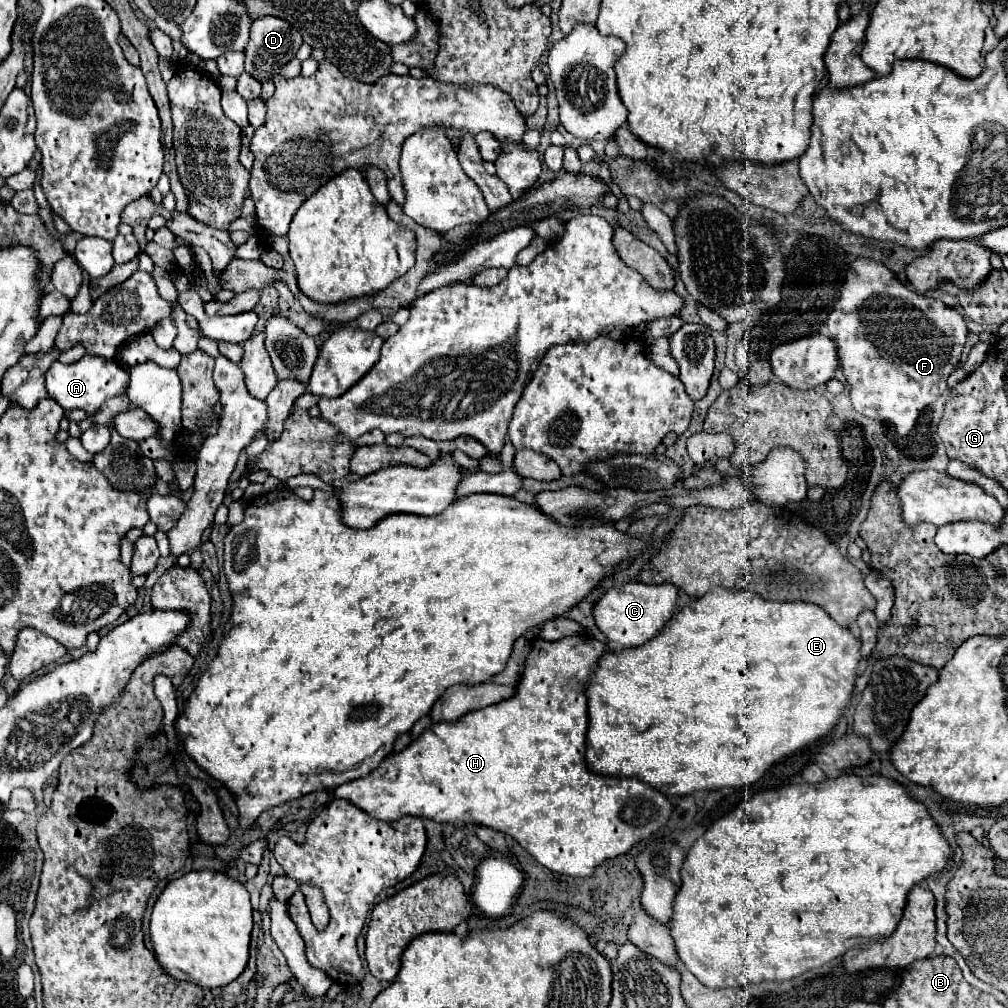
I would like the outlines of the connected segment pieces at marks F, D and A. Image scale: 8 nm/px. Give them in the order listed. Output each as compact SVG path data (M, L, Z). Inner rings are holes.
M864 257L854 259L854 263L848 267L842 285L842 295L834 311L828 315L826 331L838 345L840 371L844 373L846 383L852 389L854 409L870 419L894 423L900 435L910 433L910 429L915 427L920 411L926 405L930 405L936 397L948 391L946 379L960 363L968 335L966 321L956 309L946 307L938 299L930 299L916 293L910 285L900 283L896 275L890 273L882 263Z
M260 17L250 25L250 39L244 51L246 55L244 71L248 75L254 75L254 79L258 79L260 83L266 83L280 73L280 69L296 55L300 45L302 45L302 37L298 35L298 31L294 31L294 27L288 21Z
M84 355L78 363L62 365L54 361L46 371L46 389L66 411L84 409L88 415L94 415L96 409L110 397L124 393L128 385L128 371L114 359L102 359L96 355Z

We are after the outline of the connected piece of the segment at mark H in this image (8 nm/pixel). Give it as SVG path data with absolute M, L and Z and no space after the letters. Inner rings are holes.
M572 635L566 639L558 639L558 641L544 641L538 639L524 663L524 673L518 685L518 691L514 697L500 701L496 705L478 709L468 713L466 717L462 715L462 719L450 721L450 723L434 723L430 729L426 729L418 739L414 739L406 749L402 749L400 753L390 753L386 759L382 759L382 763L370 771L370 775L360 777L356 781L344 783L340 787L336 787L336 797L338 799L346 799L352 801L358 809L366 811L370 817L376 817L378 821L398 821L402 815L412 815L412 817L426 817L432 819L436 823L452 823L456 829L462 829L470 823L474 825L482 825L500 833L510 835L512 839L516 839L540 865L544 865L546 869L554 871L554 873L562 873L562 875L570 875L570 877L590 877L594 873L594 869L612 857L618 857L626 851L630 851L636 843L640 843L642 839L650 837L652 833L656 833L670 817L672 813L672 805L670 801L656 791L654 787L648 787L646 783L638 781L638 779L614 779L614 777L604 777L604 775L596 775L592 771L588 771L586 761L584 761L584 751L586 751L586 727L588 727L588 717L586 717L586 697L584 697L584 685L588 683L588 671L592 673L598 659L604 655L608 647L596 639L588 639L588 635ZM630 807L634 819L630 823L626 823L622 819L622 811Z

